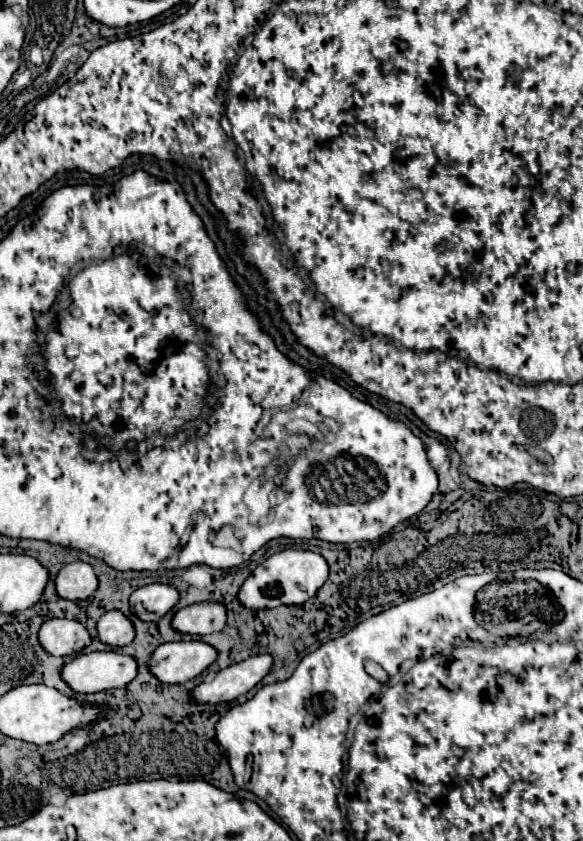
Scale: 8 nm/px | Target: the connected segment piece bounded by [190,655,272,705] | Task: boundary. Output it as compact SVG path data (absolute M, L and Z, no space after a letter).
M256 655L248 657L242 663L230 665L216 673L212 681L202 681L190 691L190 701L198 705L216 705L228 703L250 691L262 677L270 671L272 657L270 655Z

